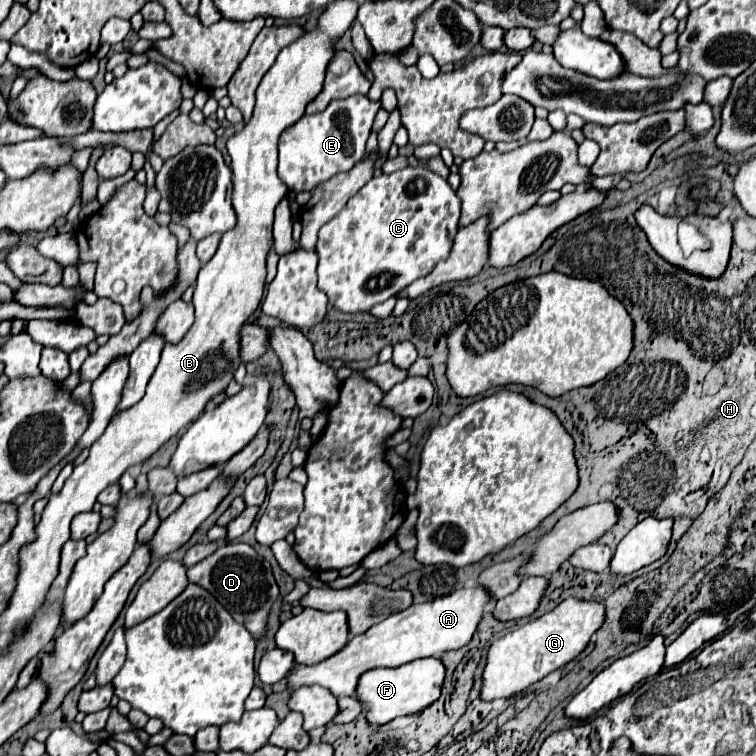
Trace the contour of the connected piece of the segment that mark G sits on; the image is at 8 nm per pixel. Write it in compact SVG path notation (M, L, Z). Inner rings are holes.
M565 598L551 612L527 622L521 628L507 632L503 638L495 640L487 650L487 662L483 668L481 700L511 698L521 694L531 684L539 682L559 666L571 662L577 654L585 650L589 638L605 622L605 606L597 600Z

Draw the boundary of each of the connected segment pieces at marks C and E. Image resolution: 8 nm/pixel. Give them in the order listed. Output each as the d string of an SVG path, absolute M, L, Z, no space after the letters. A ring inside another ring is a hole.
M421 166L417 168L403 168L403 170L397 170L393 174L381 174L381 176L373 176L355 196L351 196L345 204L345 208L333 218L329 220L321 230L319 230L319 240L317 240L317 256L319 256L319 266L317 266L317 274L319 274L319 290L323 290L329 298L329 304L335 306L337 310L341 312L365 312L369 310L373 304L377 302L385 302L387 298L399 294L405 286L409 286L413 280L429 274L429 270L433 270L433 266L441 260L445 260L449 256L449 250L451 250L451 244L453 244L453 238L457 234L457 222L459 222L459 212L461 212L461 202L455 194L455 190L447 184L445 178L433 174L431 170L425 170Z
M353 94L343 100L333 100L323 112L303 116L301 122L287 128L279 138L277 176L293 192L313 190L319 182L327 182L339 172L347 172L363 158L365 142L371 134L379 102L371 102L363 94Z

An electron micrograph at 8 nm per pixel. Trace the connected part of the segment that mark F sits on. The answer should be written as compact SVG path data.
M421 658L399 668L373 668L367 670L357 682L355 698L363 704L365 720L371 726L385 726L395 718L415 714L425 710L441 696L441 686L445 678L445 666L439 658Z

